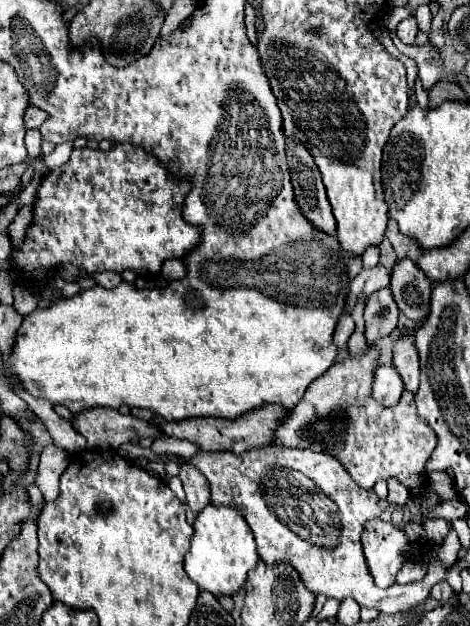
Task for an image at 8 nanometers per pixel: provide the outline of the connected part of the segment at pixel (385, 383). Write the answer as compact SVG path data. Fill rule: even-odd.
M378 366L374 370L374 382L372 382L372 396L382 406L390 408L398 404L400 394L404 392L404 384L400 374L392 366Z

